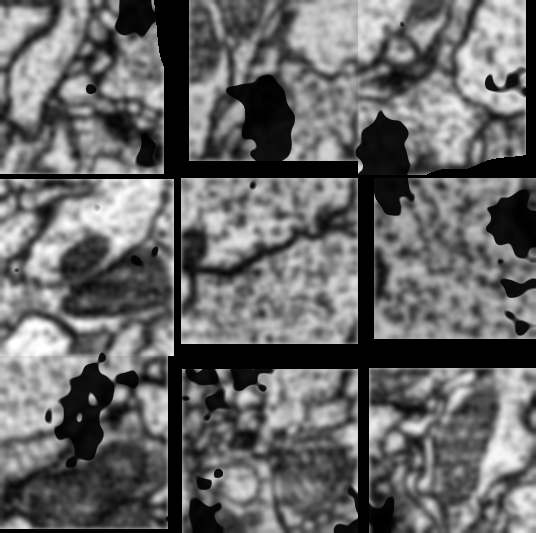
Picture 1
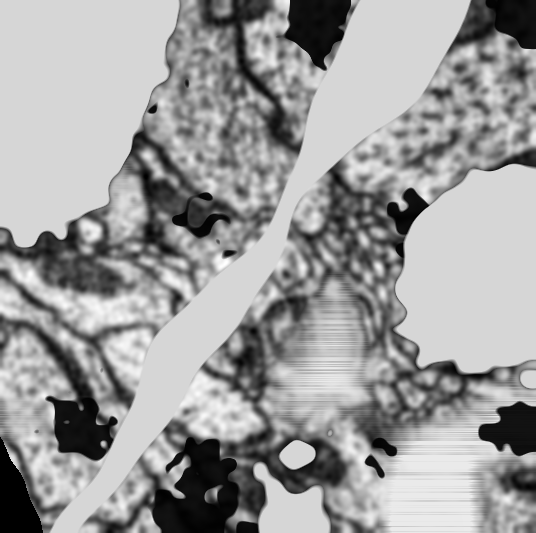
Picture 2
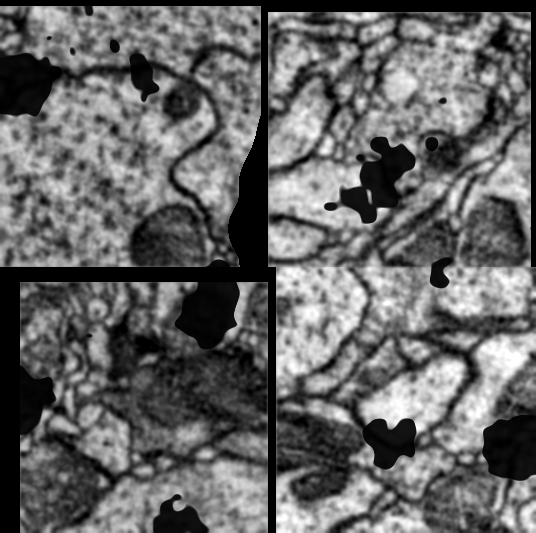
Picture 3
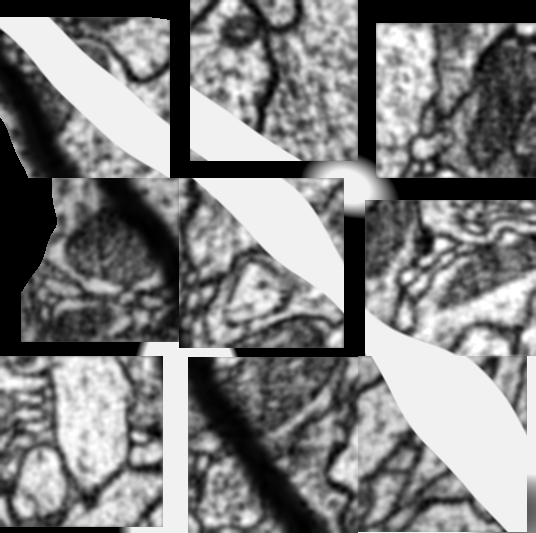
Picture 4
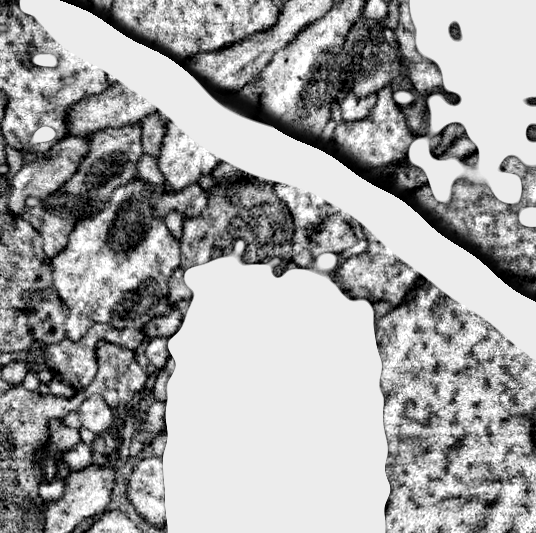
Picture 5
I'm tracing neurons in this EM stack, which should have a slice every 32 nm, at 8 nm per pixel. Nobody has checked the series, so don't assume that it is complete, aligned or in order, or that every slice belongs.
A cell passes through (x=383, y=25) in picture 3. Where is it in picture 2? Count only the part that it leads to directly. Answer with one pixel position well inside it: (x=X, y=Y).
(x=387, y=396)

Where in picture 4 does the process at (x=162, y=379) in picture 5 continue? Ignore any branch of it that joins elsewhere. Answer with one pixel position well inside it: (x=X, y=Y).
(x=207, y=440)

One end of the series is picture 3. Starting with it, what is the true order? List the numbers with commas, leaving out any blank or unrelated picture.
3, 1, 4, 2, 5

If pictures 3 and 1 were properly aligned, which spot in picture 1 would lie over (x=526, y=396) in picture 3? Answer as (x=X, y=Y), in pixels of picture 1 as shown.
(x=475, y=417)

